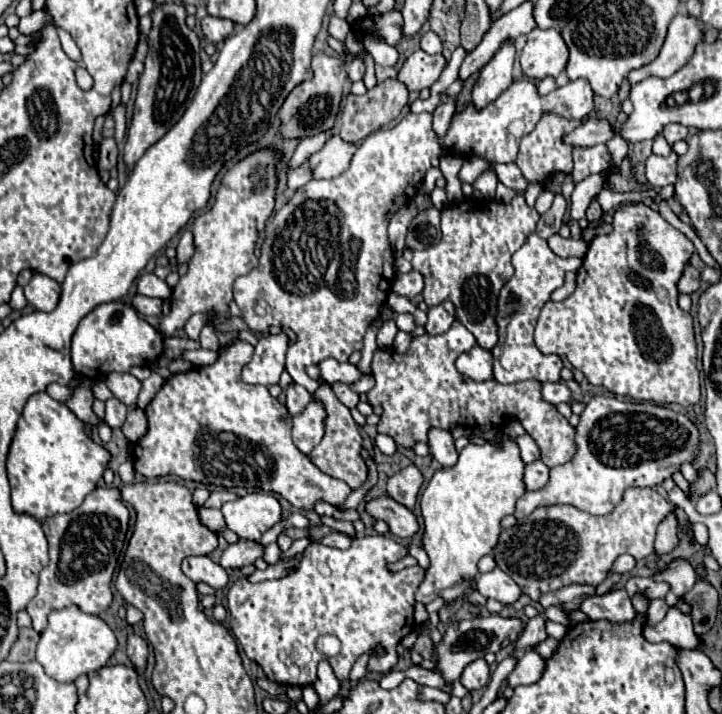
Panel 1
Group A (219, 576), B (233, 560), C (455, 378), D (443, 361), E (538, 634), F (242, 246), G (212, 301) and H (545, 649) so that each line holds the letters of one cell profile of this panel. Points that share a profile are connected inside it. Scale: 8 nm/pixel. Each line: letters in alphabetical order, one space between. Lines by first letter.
A
B
C D
E
F G
H

